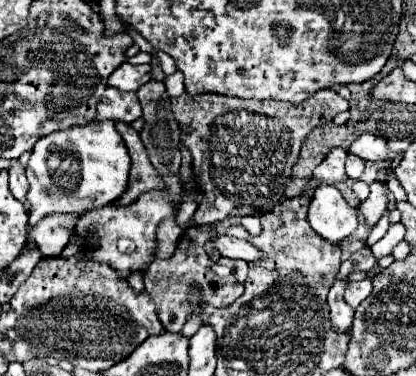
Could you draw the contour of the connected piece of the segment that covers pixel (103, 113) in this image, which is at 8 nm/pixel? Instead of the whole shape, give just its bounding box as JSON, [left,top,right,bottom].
[96,86,142,124]

